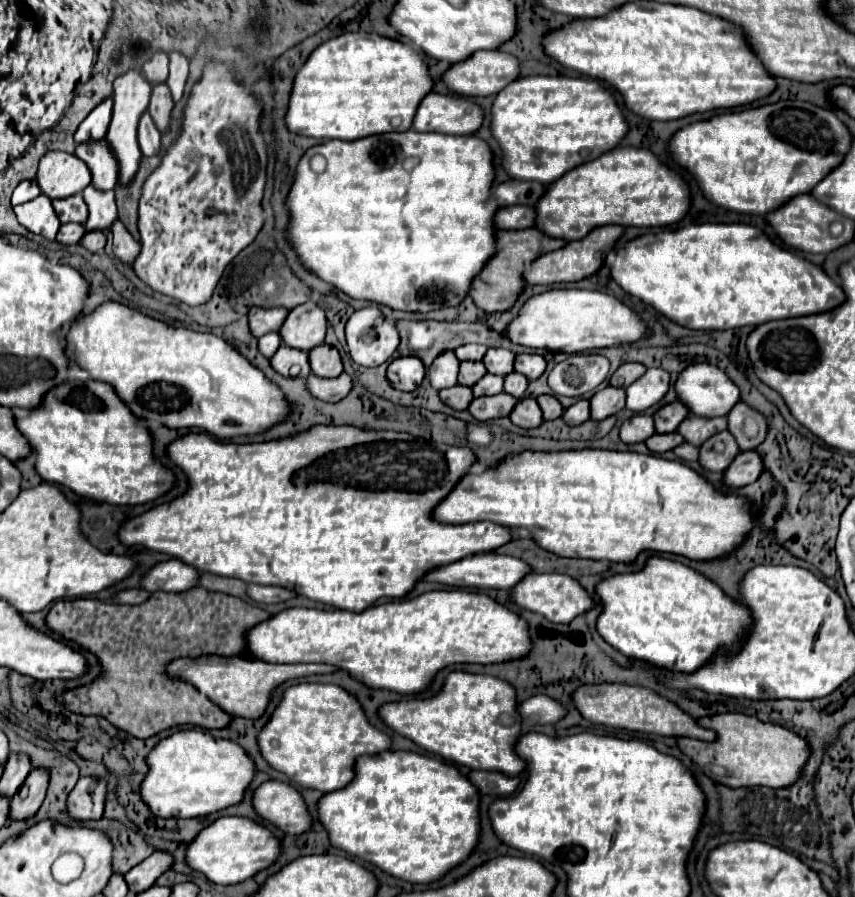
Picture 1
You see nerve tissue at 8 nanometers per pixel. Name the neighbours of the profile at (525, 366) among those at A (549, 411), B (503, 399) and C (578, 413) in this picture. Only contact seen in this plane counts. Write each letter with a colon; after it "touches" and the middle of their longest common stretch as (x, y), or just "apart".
A: apart
B: apart
C: apart

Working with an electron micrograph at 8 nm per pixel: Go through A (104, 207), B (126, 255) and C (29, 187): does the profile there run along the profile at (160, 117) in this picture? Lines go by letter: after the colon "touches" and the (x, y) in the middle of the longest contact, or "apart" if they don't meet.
A: apart
B: apart
C: apart

